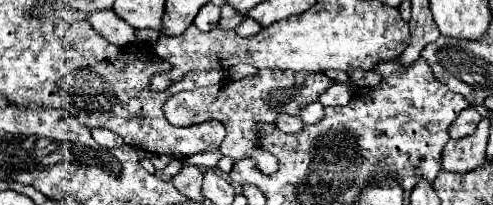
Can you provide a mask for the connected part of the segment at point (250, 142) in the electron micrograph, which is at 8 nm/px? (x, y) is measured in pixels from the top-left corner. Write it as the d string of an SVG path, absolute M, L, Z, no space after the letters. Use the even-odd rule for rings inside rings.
M258 70L258 76L248 76L246 80L230 80L226 84L216 84L210 88L194 88L188 92L174 94L164 104L164 114L174 126L190 126L204 120L220 120L226 128L226 136L220 144L220 152L228 158L242 160L252 156L262 174L274 174L278 170L278 160L266 150L258 148L256 122L274 122L278 114L298 116L300 110L318 100L318 96L334 84L328 76L320 72L282 72L282 70Z

